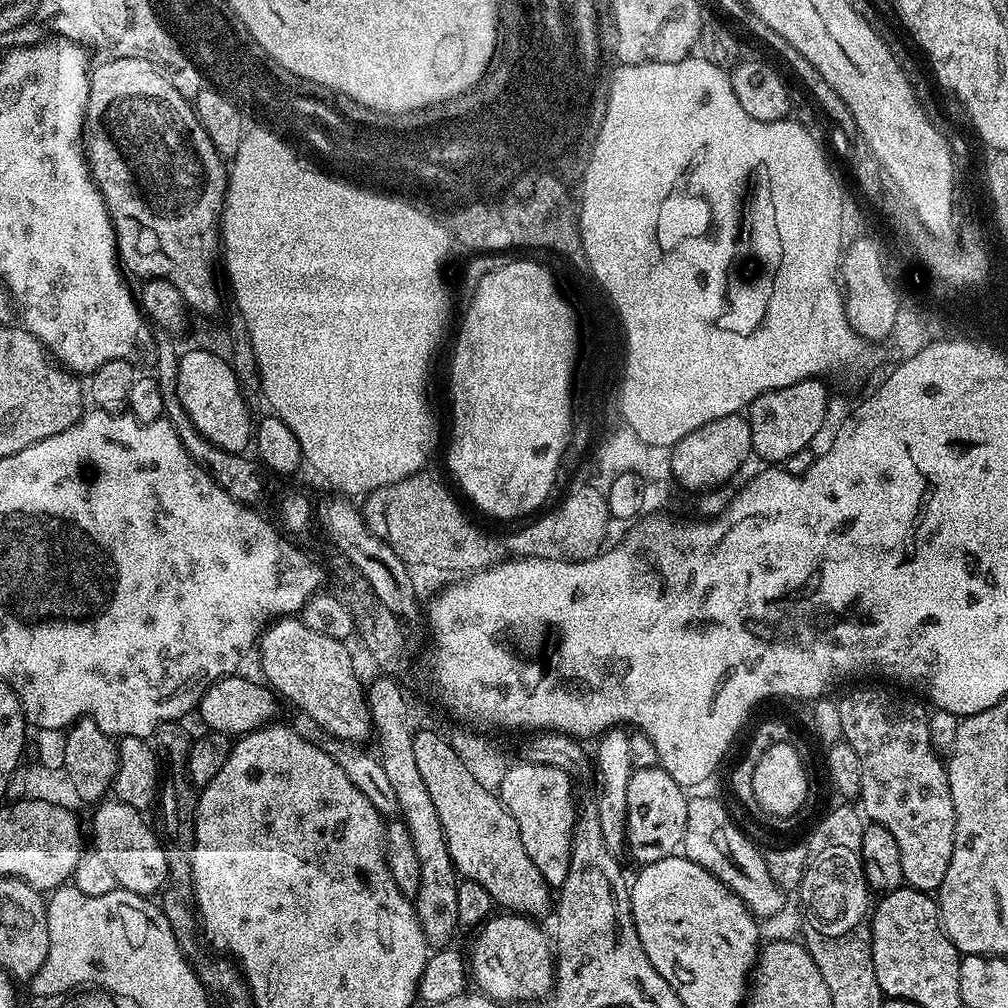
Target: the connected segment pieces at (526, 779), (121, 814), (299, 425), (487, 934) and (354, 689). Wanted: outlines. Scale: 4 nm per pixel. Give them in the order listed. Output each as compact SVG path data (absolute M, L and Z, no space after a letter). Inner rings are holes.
M516 762L504 772L498 795L509 814L518 822L518 834L522 834L522 846L530 854L530 862L538 866L549 889L558 890L566 882L572 857L572 831L576 825L577 797L572 797L574 781L554 766L538 766Z
M115 798L105 799L95 805L90 828L91 847L106 861L117 885L125 892L139 896L155 897L168 883L168 852L164 849L161 837L144 821L141 809L123 804Z
M278 144L278 154L264 154L254 156L254 154L235 154L230 160L230 171L228 173L228 192L224 195L224 211L222 213L222 268L228 271L228 284L232 287L232 298L236 302L234 304L235 311L242 314L242 318L246 322L246 330L248 337L252 343L254 350L254 358L256 359L256 370L260 373L259 391L264 391L264 396L268 399L271 411L278 418L282 418L282 422L286 422L286 426L290 426L290 430L294 430L294 438L298 438L298 442L302 446L302 454L304 455L307 467L312 467L322 479L328 484L333 484L333 489L339 490L343 495L349 498L363 498L369 492L377 492L379 488L389 488L390 485L404 480L408 476L414 476L417 472L423 472L429 466L428 459L432 456L432 447L436 444L436 428L432 425L432 412L428 409L428 400L424 397L424 375L428 372L428 363L432 360L432 355L436 352L436 347L440 344L440 339L444 336L444 327L448 324L448 315L452 312L452 300L448 297L448 288L444 285L444 276L440 273L440 263L447 257L451 257L451 234L444 236L444 228L440 228L440 224L432 224L432 220L424 220L424 216L420 216L420 212L412 212L412 208L404 208L404 204L396 204L396 200L380 200L380 196L364 196L364 192L352 192L352 188L344 188L344 184L332 184L332 180L324 180L324 176L312 176L312 172L304 172L304 168L296 168L296 160L292 160L292 156L288 156L288 152L284 152L284 148L280 148Z
M493 915L484 921L472 940L472 953L466 959L475 987L497 1005L528 1004L531 1000L547 1001L556 983L554 944L530 916ZM477 984L477 985L476 985Z
M277 618L271 621L268 627L265 628L260 634L258 641L258 652L260 648L260 668L262 671L264 671L265 677L263 676L263 679L266 681L268 687L271 688L273 692L283 697L283 699L285 696L285 698L293 704L293 709L305 712L310 716L310 718L314 718L319 729L323 729L325 732L328 732L329 735L335 736L338 739L364 742L366 741L365 739L367 736L369 739L369 737L371 737L374 732L372 727L372 715L368 709L368 697L366 695L365 685L363 683L360 685L360 680L358 677L356 677L356 668L354 665L352 665L352 656L350 653L348 653L348 647L349 645L345 643L345 641L335 640L334 638L326 638L326 634L318 634L318 630L310 630L310 626L306 626L303 622L303 619Z

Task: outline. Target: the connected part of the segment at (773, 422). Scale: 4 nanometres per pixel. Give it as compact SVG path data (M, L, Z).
M823 379L803 380L788 388L770 390L762 394L746 409L750 426L753 453L768 460L769 465L780 466L792 455L812 444L811 440L824 428L828 416L828 388Z

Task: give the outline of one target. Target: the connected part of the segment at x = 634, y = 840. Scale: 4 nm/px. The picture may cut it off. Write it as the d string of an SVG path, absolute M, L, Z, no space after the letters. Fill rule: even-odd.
M662 767L638 768L633 771L629 778L626 799L626 824L625 838L626 851L637 860L637 865L653 864L662 858L673 855L683 845L686 834L686 810L688 809L689 797L685 789L680 787L674 778Z

